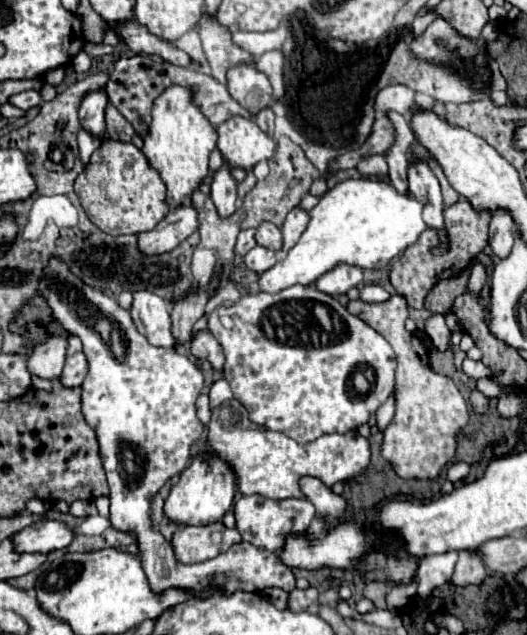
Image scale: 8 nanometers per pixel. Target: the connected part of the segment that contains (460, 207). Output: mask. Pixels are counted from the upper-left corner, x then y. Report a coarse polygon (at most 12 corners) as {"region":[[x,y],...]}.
{"region":[[465,197],[443,211],[449,247],[427,229],[391,265],[409,307],[457,277],[487,247],[489,211]]}

